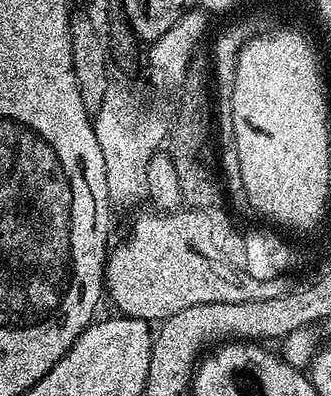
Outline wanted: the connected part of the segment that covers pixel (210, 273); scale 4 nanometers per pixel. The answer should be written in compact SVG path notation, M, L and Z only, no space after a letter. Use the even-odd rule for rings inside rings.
M180 208L173 213L150 212L151 214L141 214L133 222L133 227L129 230L129 235L122 240L121 243L114 245L108 251L105 259L105 285L104 293L113 301L113 306L118 315L126 318L138 318L150 324L160 323L162 320L175 316L175 312L183 312L183 308L195 308L195 304L215 304L222 302L223 304L243 304L251 300L271 300L275 296L286 293L287 284L285 278L276 278L270 282L263 280L255 280L255 276L251 276L251 272L247 272L247 248L242 231L237 231L237 226L224 214L224 209L215 210L194 210L192 208Z

